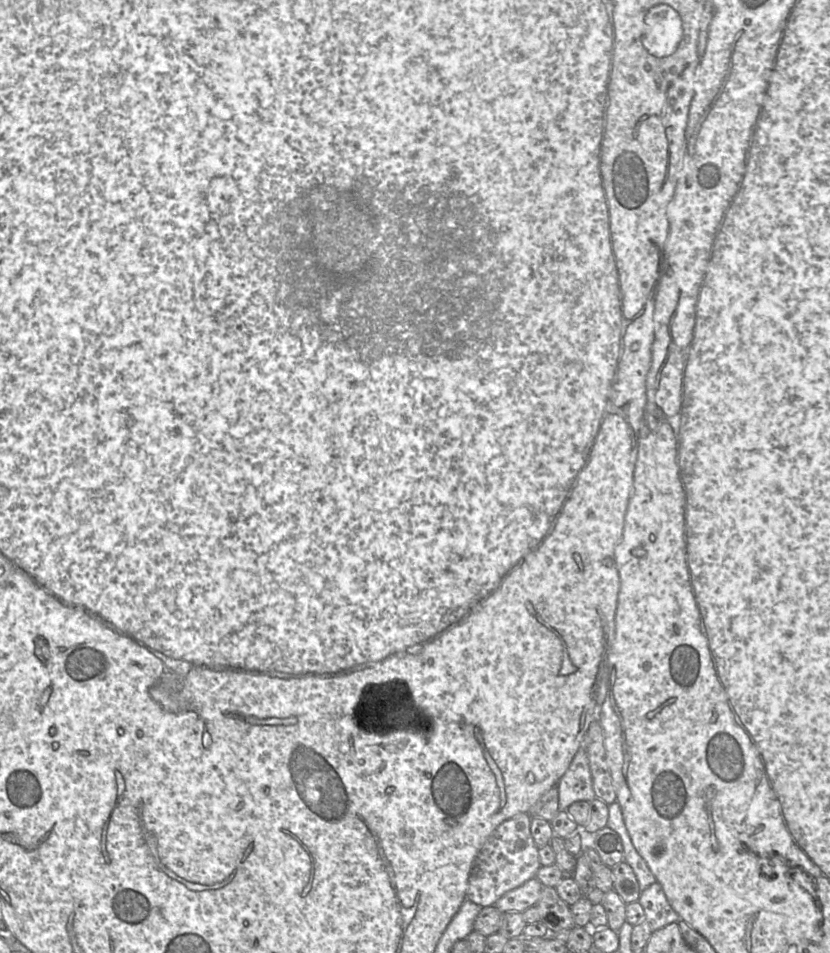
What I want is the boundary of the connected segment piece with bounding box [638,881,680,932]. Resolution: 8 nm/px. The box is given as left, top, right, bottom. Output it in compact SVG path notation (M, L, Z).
M657 881L641 891L638 902L644 909L646 921L652 932L680 920Z

